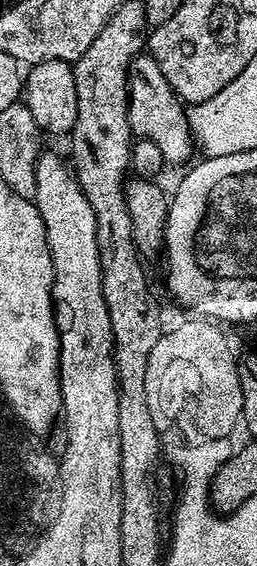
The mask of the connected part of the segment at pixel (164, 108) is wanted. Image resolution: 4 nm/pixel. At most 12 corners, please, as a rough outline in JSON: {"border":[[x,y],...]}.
{"border":[[160,63],[130,65],[128,123],[135,138],[178,165],[194,149],[183,102]]}

